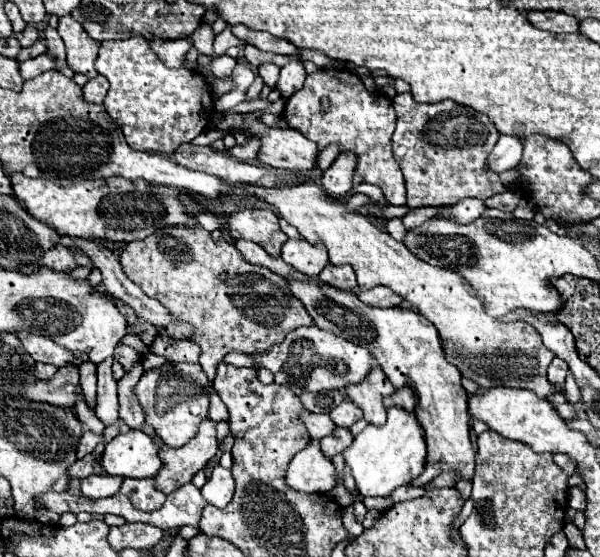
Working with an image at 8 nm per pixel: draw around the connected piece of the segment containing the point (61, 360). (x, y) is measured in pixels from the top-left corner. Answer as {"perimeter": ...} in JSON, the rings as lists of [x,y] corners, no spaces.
{"perimeter":[[[18,331],[16,335],[22,341],[24,349],[34,357],[34,361],[50,363],[50,365],[56,365],[56,367],[70,365],[74,361],[74,355],[70,351],[66,351],[64,347],[56,345],[52,339],[46,339],[42,335],[28,333],[28,331]]]}

